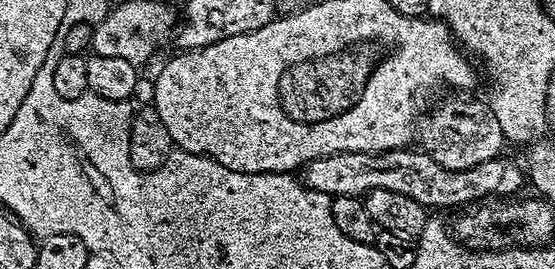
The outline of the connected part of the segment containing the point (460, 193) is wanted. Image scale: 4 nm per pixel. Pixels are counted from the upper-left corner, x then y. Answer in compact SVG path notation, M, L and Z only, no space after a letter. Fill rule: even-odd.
M404 146L401 148L393 148L393 154L388 152L379 153L379 157L383 162L381 168L377 168L375 172L373 170L367 170L367 184L363 184L363 193L365 194L369 190L397 190L399 194L409 194L414 198L418 204L423 205L428 210L434 210L434 208L459 208L462 204L469 204L473 200L479 199L481 196L489 196L493 192L511 192L507 194L515 194L522 184L525 184L525 172L522 167L519 168L511 160L503 160L504 158L496 158L493 160L481 162L480 165L475 165L471 169L446 169L445 166L441 166L441 163L434 160L430 156L429 162L417 162L417 154L419 152L419 158L425 158L425 150L420 150L415 146ZM395 154L407 154L411 156L413 160L407 160L409 164L397 164L395 160Z

